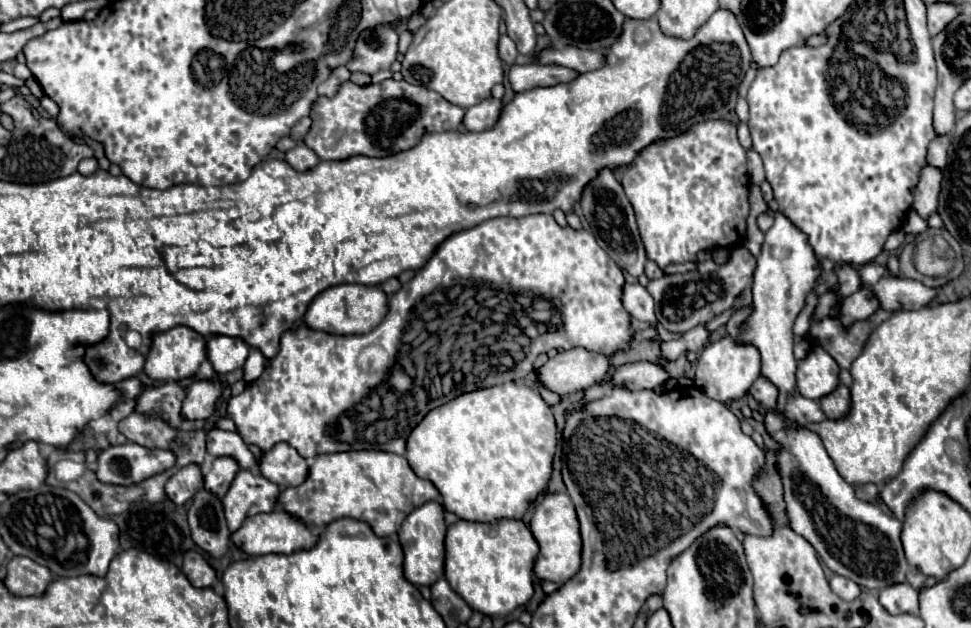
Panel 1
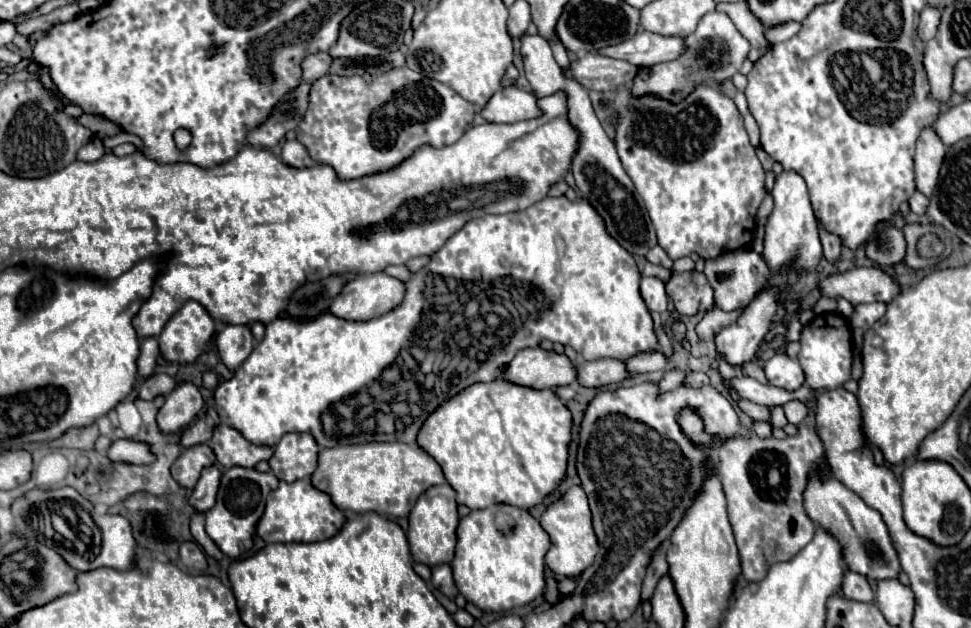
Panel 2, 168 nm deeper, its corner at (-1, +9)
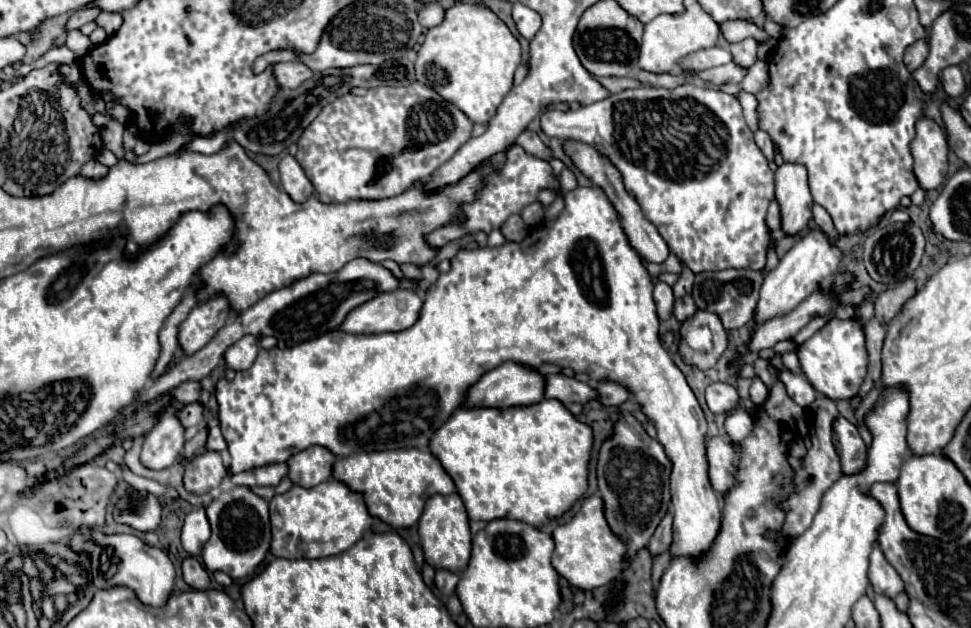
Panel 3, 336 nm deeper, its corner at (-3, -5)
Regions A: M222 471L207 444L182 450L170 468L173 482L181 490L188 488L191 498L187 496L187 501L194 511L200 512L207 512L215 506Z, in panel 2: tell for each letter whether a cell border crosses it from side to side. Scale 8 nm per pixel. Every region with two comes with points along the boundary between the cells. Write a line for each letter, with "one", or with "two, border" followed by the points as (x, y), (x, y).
A: two, border (215, 463), (207, 465), (200, 472), (198, 480), (189, 490)

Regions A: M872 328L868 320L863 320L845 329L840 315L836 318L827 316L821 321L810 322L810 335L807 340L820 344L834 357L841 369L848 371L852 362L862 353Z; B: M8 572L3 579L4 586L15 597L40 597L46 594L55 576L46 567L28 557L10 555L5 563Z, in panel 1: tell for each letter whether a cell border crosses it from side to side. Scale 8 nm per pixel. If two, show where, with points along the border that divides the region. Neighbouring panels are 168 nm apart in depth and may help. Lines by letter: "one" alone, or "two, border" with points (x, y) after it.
A: one
B: one

